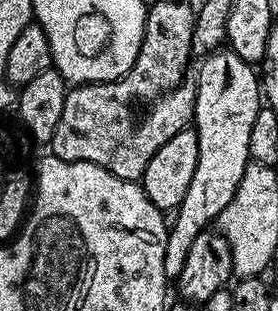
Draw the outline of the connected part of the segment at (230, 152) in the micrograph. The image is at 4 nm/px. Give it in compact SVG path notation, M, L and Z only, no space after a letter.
M212 51L199 66L193 118L197 135L197 171L193 171L185 199L181 199L179 208L174 210L175 222L172 220L167 230L165 271L168 278L178 278L193 239L225 211L251 161L249 131L253 131L253 119L257 119L261 108L261 77L255 72L252 66L230 51Z

